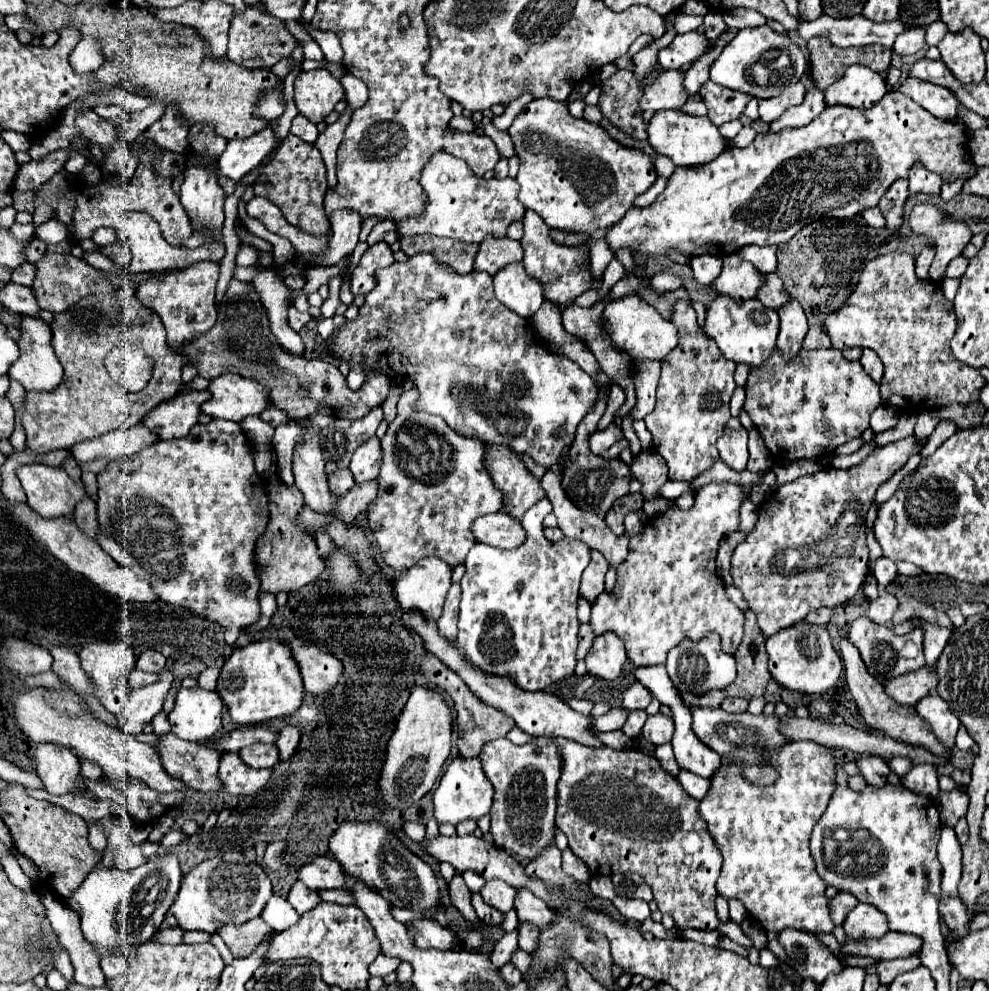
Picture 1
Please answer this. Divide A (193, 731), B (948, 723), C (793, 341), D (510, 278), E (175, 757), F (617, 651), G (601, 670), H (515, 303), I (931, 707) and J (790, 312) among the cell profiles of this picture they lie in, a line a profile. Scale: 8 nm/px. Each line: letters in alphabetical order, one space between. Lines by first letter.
A
B I
C J
D H
E
F G

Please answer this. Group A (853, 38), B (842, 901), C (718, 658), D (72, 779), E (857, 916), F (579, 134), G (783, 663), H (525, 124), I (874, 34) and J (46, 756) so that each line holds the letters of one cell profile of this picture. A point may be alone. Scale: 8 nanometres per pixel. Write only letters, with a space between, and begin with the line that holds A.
A I
B
C
D J
E
F H
G

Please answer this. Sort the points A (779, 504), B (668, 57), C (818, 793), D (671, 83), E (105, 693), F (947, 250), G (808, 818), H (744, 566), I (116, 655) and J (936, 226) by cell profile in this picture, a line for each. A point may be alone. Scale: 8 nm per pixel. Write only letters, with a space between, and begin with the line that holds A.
A H
B
C G
D
E I
F J

